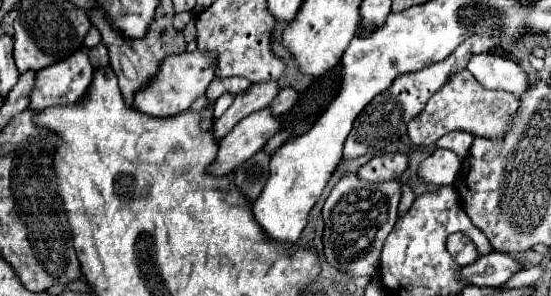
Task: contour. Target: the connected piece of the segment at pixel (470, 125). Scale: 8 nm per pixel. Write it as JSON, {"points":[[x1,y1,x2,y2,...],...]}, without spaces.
{"points":[[467,70,457,74,459,78,459,88,455,86,455,76,451,76,451,88,443,88,439,92,435,92,425,110,419,114,419,122,409,122,407,132,413,144,417,146,431,146,435,144,441,136,461,130,461,132,469,132,473,136,483,136,483,138,491,138,491,140,499,140,505,138,513,126,515,126,515,116,519,112,519,98,515,98,513,94,507,92,491,92,485,90]]}

